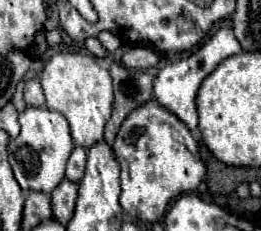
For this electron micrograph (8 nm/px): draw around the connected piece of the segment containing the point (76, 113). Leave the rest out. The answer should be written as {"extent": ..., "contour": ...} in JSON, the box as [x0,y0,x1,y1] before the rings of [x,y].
{"extent":[41,53,113,149],"contour":[[[57,53],[41,71],[41,85],[45,91],[47,107],[65,115],[71,127],[75,145],[89,149],[104,136],[105,123],[113,109],[113,85],[111,75],[103,69],[93,55],[87,53]]]}

